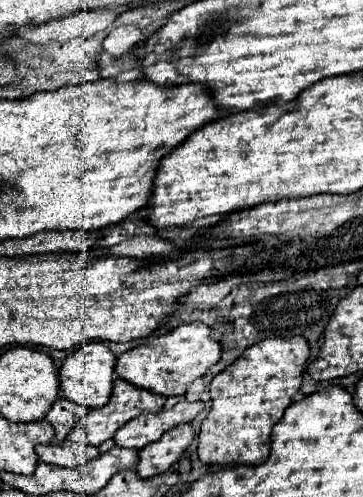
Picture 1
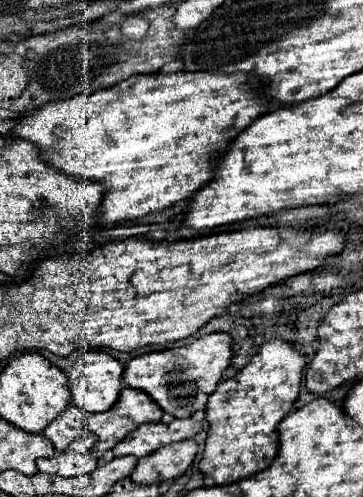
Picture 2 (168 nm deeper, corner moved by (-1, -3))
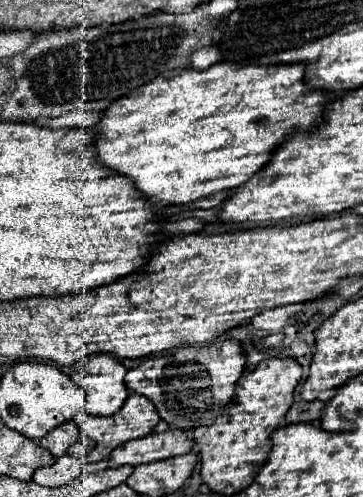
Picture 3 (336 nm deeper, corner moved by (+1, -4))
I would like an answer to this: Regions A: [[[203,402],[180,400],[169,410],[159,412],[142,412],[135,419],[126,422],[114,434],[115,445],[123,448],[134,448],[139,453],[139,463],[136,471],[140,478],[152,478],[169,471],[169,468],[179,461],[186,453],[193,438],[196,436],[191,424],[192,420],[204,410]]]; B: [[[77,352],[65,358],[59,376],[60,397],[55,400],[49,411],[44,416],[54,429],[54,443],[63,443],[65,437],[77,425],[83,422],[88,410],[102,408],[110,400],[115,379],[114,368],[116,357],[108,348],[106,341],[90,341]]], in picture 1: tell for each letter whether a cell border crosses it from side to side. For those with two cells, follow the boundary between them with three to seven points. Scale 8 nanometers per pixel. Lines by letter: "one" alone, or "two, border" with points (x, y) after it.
A: two, border (190, 423), (184, 422), (174, 425), (157, 439), (137, 450)
B: two, border (61, 396), (81, 403), (88, 409)

